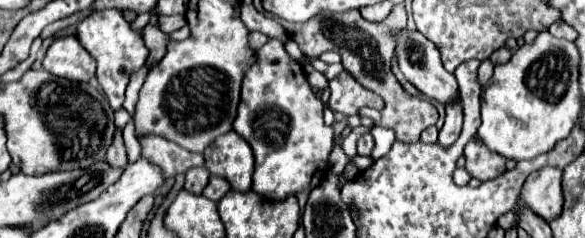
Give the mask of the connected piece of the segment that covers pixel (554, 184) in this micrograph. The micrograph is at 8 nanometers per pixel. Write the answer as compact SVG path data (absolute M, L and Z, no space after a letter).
M544 167L534 171L526 179L520 197L534 213L544 217L546 221L556 219L562 213L562 205L564 205L562 169Z

